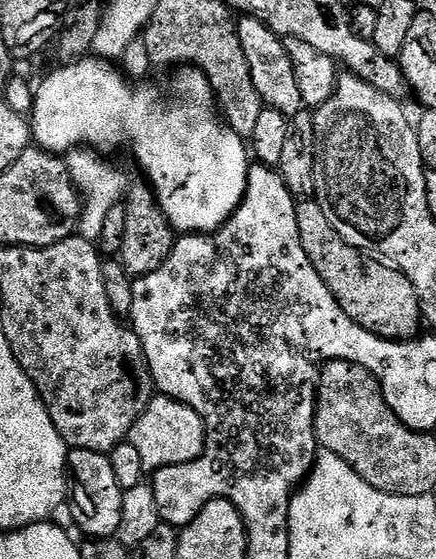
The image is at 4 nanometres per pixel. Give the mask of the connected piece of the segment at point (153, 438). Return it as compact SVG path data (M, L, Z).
M154 396L147 402L136 424L132 424L128 441L132 448L138 449L144 468L153 472L199 458L206 447L206 425L202 423L202 417L184 403L174 398Z

